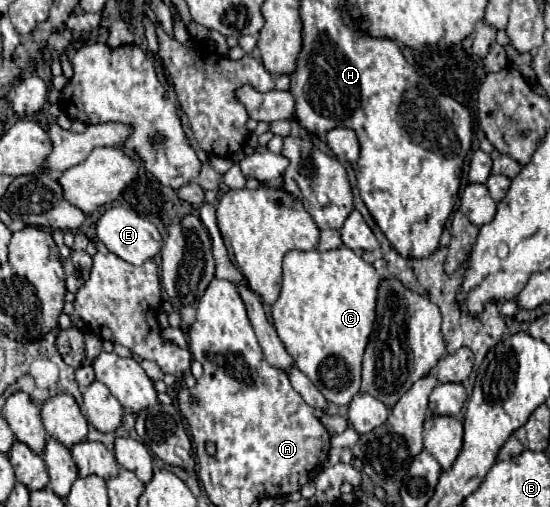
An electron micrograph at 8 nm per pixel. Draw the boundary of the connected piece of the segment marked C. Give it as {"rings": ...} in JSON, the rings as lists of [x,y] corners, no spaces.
{"rings":[[[340,247],[334,251],[290,251],[284,257],[284,283],[278,301],[272,305],[274,329],[284,343],[294,365],[308,375],[314,387],[334,405],[348,405],[360,391],[360,363],[368,345],[368,335],[376,319],[376,297],[382,279],[376,269],[358,257],[352,249]]]}

